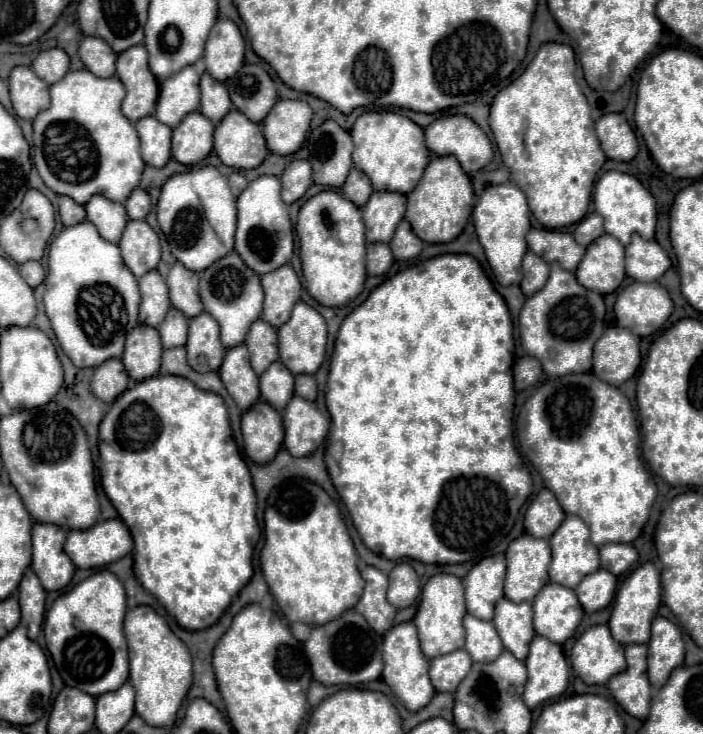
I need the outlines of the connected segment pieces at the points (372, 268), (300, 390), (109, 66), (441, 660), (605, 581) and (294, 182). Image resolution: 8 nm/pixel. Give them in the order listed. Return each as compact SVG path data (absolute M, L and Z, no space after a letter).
M385 243L367 245L367 273L369 275L387 273L391 263L393 263L393 255L391 255L389 245L385 245Z
M297 375L295 377L295 395L307 399L307 401L315 401L317 397L317 383L313 375Z
M85 37L79 45L79 57L93 75L97 77L115 75L117 53L113 53L113 49L109 49L109 45L99 37Z
M457 649L453 653L431 659L429 677L433 681L433 687L443 693L453 693L461 679L469 673L471 665L473 661L465 649Z
M599 569L599 571L587 575L581 581L581 585L577 585L575 593L577 593L585 613L595 613L595 611L605 609L611 603L615 589L617 589L617 577L613 577L613 573L609 573L605 569Z
M303 159L291 161L281 175L281 183L283 183L281 199L287 205L301 199L311 185L311 165L309 165L309 161L303 161Z

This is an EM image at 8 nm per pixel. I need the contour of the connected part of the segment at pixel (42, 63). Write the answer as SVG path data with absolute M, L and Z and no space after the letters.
M47 49L37 55L33 61L33 71L45 83L57 83L69 71L69 55L63 49Z

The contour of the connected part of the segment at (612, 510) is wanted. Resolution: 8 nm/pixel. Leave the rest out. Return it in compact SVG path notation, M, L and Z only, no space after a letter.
M571 373L545 381L517 415L517 441L523 455L543 477L545 487L555 493L563 511L581 517L589 525L593 545L630 544L639 537L657 497L657 485L639 455L639 431L633 407L617 387L599 381L593 373Z

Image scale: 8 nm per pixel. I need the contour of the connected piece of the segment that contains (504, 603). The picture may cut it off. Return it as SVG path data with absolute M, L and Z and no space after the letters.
M509 599L497 601L493 625L505 645L519 661L525 661L529 643L535 637L531 603L513 603Z

